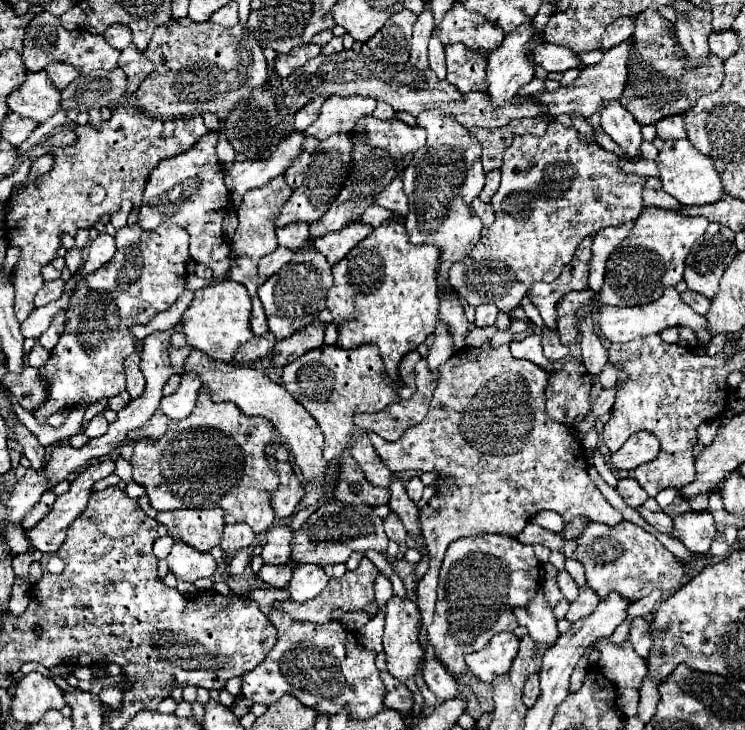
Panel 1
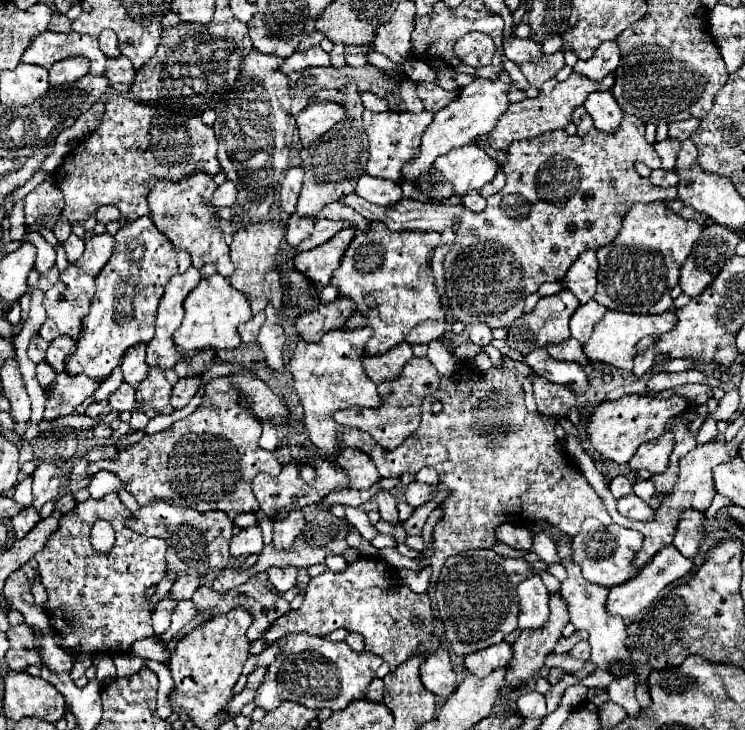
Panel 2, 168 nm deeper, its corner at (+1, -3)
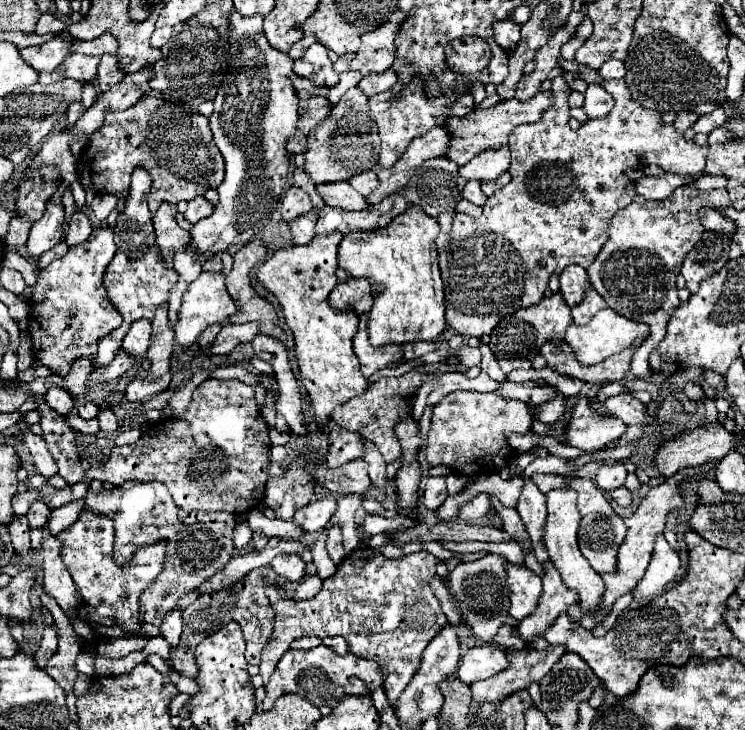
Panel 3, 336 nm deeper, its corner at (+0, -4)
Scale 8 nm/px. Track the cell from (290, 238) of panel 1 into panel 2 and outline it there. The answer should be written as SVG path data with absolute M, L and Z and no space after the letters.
M293 213L287 221L287 231L285 231L285 237L289 241L289 245L297 247L303 239L307 239L313 231L313 219L307 219L307 217L299 217L297 213Z

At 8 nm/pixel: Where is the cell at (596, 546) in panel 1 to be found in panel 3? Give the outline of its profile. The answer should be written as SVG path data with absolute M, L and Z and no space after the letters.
M588 514L582 518L578 528L578 546L590 566L600 574L616 572L616 554L624 542L626 526L622 518Z

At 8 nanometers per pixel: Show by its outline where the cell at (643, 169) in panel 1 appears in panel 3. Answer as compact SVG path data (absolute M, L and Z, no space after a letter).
M704 176L704 178L698 178L698 182L690 182L688 186L696 186L698 190L724 188L726 186L726 178L722 178L722 176Z

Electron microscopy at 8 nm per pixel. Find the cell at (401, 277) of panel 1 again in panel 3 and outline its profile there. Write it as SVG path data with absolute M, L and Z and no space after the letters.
M410 208L378 230L356 230L342 238L338 266L352 278L366 278L372 286L374 306L370 310L368 334L372 346L436 340L444 328L444 288L438 270L434 240L440 234L438 222L420 208Z

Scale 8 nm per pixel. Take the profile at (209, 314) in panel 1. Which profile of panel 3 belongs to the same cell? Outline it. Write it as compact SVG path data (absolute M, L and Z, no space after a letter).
M202 272L196 282L192 282L182 296L182 306L178 310L180 322L174 326L176 342L184 348L190 350L190 346L196 342L196 338L212 324L226 324L228 318L238 310L238 304L230 298L226 286L224 286L224 274L206 274Z

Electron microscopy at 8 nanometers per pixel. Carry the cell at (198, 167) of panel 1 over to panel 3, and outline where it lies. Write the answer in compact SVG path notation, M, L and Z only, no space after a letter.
M164 202L160 204L158 212L154 214L154 228L156 228L156 244L162 252L162 258L166 262L166 266L172 266L174 262L174 254L180 250L188 250L192 236L190 232L182 230L176 224L176 206Z

